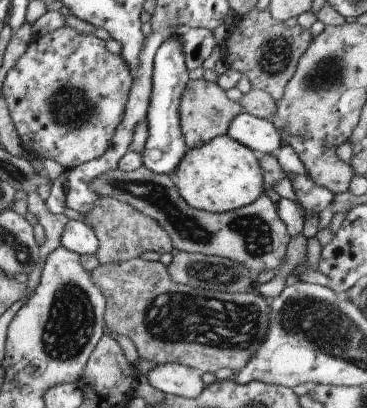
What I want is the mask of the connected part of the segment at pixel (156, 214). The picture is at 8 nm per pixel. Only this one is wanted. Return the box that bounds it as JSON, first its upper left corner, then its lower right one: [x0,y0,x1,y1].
[90,166,290,278]

